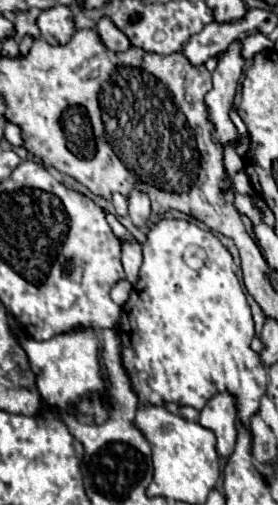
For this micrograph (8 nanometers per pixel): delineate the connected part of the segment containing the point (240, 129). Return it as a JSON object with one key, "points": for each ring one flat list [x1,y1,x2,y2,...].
{"points":[[232,108,232,112,230,112,230,120,234,122,236,132,238,132,238,138,236,138,236,142,234,142,234,146,238,146,240,138,246,138,246,136,248,136,248,130,246,130,246,124,242,122,242,118,236,114,236,110,234,110,234,108]]}

